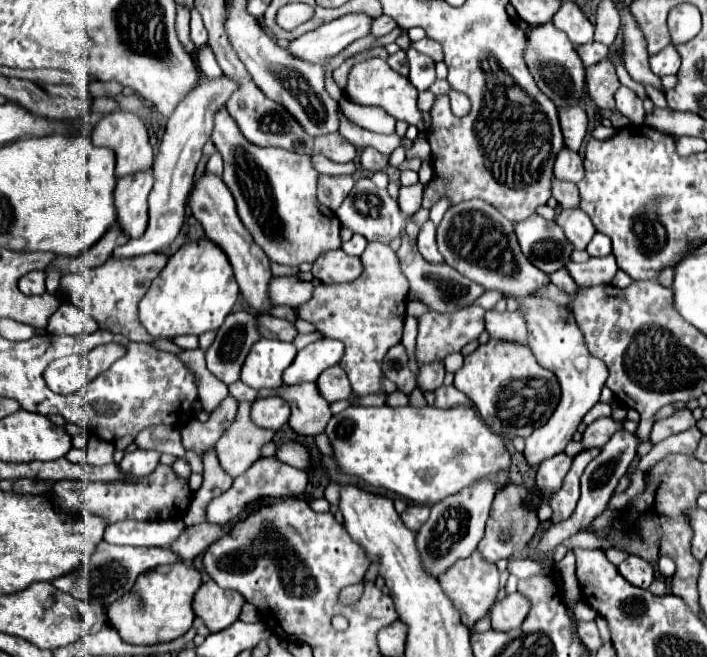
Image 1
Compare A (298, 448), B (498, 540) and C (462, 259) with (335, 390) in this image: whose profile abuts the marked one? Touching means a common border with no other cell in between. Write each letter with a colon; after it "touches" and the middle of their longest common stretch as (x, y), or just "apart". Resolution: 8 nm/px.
A: apart
B: apart
C: apart

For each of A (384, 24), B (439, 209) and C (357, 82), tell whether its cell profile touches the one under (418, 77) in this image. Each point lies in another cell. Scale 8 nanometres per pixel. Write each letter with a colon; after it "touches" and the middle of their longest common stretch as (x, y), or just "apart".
A: apart
B: apart
C: touches (412, 84)

